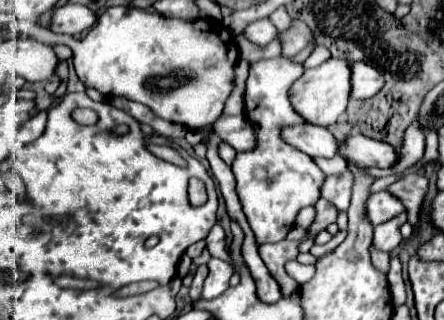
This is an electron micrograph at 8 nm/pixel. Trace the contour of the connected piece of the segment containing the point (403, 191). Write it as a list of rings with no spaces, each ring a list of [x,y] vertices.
[[[413,172],[413,174],[401,176],[399,180],[395,180],[385,190],[391,192],[393,196],[397,196],[403,202],[403,206],[407,208],[407,214],[409,214],[409,222],[415,226],[417,214],[419,214],[419,208],[421,208],[421,202],[423,202],[423,196],[427,192],[427,178]]]

